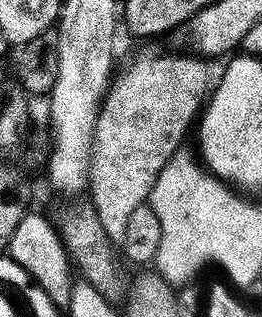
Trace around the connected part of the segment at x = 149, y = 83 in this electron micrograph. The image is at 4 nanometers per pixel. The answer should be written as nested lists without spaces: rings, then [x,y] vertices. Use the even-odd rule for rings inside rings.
[[[185,54],[136,56],[119,75],[117,72],[113,76],[98,108],[88,199],[114,245],[121,244],[131,213],[149,200],[156,177],[160,177],[167,161],[178,154],[186,130],[195,126],[203,110],[208,95],[206,67],[202,64],[205,62]]]

